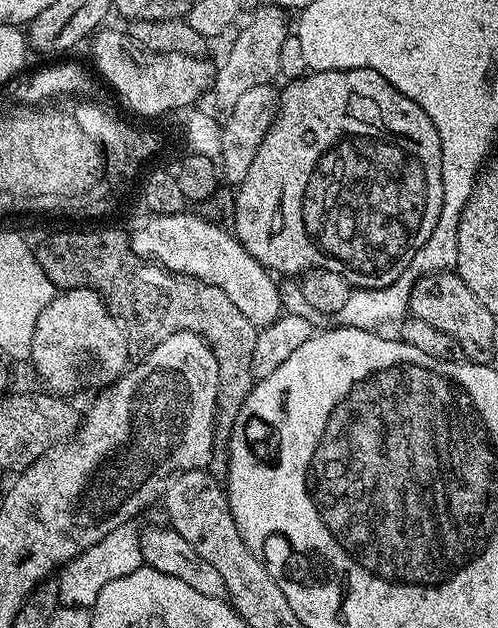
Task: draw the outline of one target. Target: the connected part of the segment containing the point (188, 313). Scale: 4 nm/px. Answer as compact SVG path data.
M103 227L100 231L59 231L40 247L36 246L34 253L41 269L45 269L45 277L53 281L56 289L93 289L103 298L127 332L127 354L132 360L145 358L165 337L173 337L175 331L200 335L213 349L219 370L215 437L220 444L229 442L237 413L241 413L245 397L249 397L257 382L251 362L259 331L217 285L176 275L154 261L142 259L131 247L128 232L115 227Z

